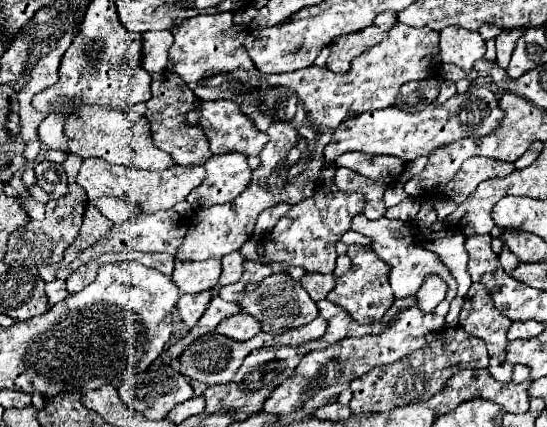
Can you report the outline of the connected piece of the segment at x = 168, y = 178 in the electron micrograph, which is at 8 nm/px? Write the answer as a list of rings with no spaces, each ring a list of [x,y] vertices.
[[[83,159],[83,165],[77,175],[77,183],[85,189],[89,201],[99,197],[119,197],[131,207],[139,207],[143,213],[157,213],[161,209],[171,209],[175,203],[187,199],[187,195],[201,185],[205,179],[203,167],[181,167],[175,165],[167,171],[143,171],[137,167],[109,165],[99,159]]]

